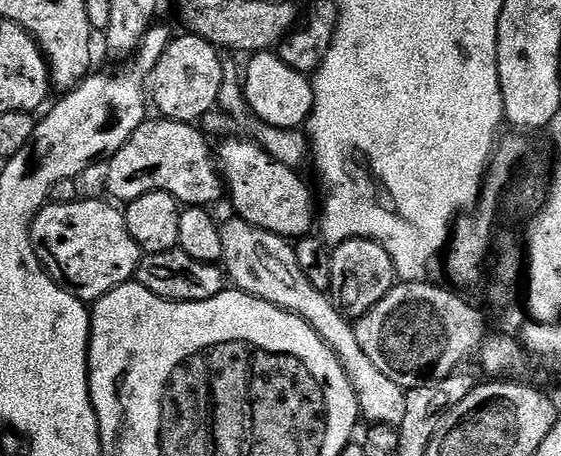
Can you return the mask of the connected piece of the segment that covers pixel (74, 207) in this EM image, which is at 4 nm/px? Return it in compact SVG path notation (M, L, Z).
M85 198L70 204L47 203L30 223L30 241L36 258L61 288L83 302L99 300L121 284L131 283L144 255L132 234L128 234L125 215L110 204Z

